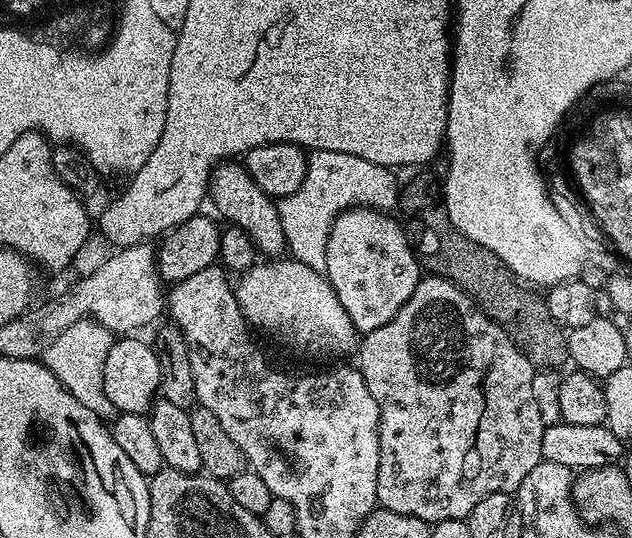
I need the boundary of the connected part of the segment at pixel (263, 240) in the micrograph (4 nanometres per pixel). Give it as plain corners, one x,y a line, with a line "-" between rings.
221,162
213,169
209,178
208,199
213,200
212,211
216,213
226,225
242,228
257,247
258,253
265,258
277,258
286,251
283,238
283,226
279,223
279,214
274,197
266,194
257,185
255,178
245,169
241,162

